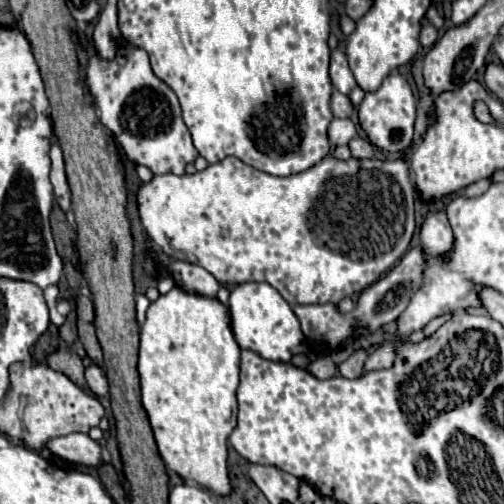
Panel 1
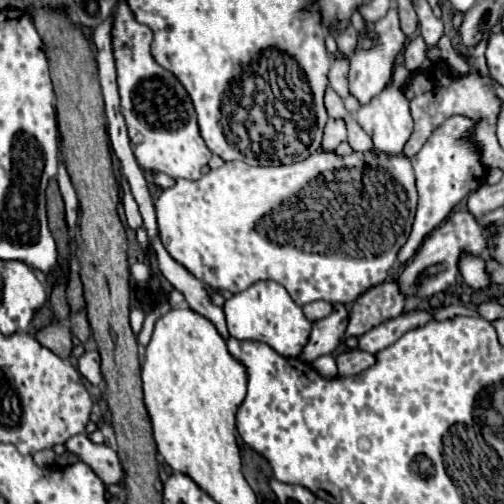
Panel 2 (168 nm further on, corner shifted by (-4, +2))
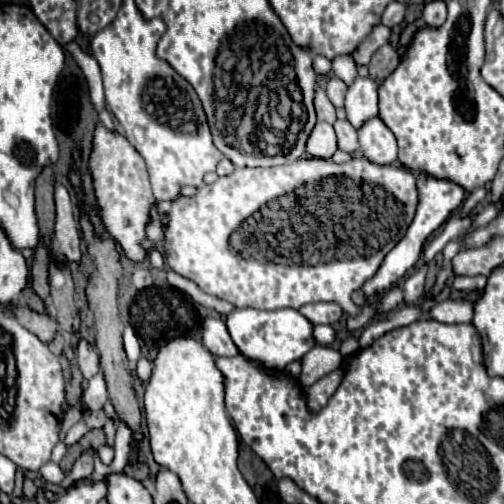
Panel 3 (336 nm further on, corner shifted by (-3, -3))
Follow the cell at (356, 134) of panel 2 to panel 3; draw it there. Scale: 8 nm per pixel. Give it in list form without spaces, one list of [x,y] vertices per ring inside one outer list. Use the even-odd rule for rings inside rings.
[[[336,121],[334,123],[334,129],[336,129],[336,135],[338,135],[338,147],[346,153],[356,153],[360,149],[360,143],[358,143],[358,131],[350,125],[350,121]]]

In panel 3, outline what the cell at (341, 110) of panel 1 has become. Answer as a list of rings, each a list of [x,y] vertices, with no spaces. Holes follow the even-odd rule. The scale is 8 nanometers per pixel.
[[[316,89],[316,97],[314,97],[314,105],[316,105],[316,113],[318,113],[318,121],[326,121],[326,123],[334,123],[336,121],[336,109],[332,105],[332,101],[328,99],[324,89]]]

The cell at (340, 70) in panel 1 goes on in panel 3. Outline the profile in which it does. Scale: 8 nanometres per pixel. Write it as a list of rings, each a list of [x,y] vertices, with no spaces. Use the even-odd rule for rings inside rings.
[[[330,77],[328,85],[326,85],[326,93],[330,97],[330,101],[334,103],[334,107],[344,107],[344,95],[346,95],[346,83],[338,77]]]

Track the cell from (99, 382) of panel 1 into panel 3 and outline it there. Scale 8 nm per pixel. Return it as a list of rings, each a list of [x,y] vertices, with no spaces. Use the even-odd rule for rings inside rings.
[[[84,339],[78,343],[76,359],[78,359],[78,367],[80,367],[82,375],[84,375],[84,379],[92,379],[92,377],[100,371],[98,353],[96,353],[96,349],[94,349],[88,341],[84,341]]]

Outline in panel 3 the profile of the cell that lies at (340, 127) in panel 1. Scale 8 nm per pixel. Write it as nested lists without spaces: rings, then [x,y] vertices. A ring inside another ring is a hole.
[[[316,123],[310,141],[306,143],[306,153],[318,159],[330,159],[338,149],[334,127],[328,123]]]

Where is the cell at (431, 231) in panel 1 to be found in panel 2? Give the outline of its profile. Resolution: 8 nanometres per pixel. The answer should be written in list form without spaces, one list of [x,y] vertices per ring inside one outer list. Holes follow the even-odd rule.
[[[467,254],[461,256],[461,260],[459,260],[459,272],[461,272],[463,280],[471,288],[475,288],[475,290],[487,288],[491,284],[489,274],[485,272],[485,260],[481,256],[477,256],[477,258],[471,258]]]

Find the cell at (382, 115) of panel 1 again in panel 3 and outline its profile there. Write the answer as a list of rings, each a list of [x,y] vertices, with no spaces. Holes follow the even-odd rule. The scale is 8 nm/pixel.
[[[380,117],[368,119],[358,129],[358,137],[360,137],[360,149],[364,157],[368,157],[370,161],[380,165],[388,165],[396,161],[396,153],[398,153],[396,137]]]

